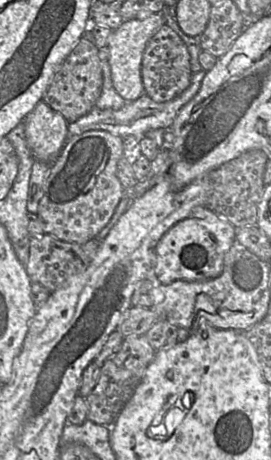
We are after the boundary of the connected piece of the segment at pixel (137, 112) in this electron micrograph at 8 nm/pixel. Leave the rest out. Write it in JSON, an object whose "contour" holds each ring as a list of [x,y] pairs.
{"contour":[[[201,70],[192,74],[190,85],[180,95],[166,102],[155,102],[146,93],[143,93],[138,99],[127,102],[120,109],[103,110],[94,107],[89,113],[80,117],[78,120],[68,123],[69,137],[91,130],[102,130],[119,136],[122,139],[127,136],[134,136],[140,140],[151,130],[168,129],[172,126],[180,109],[196,95],[206,72],[205,70]]]}

